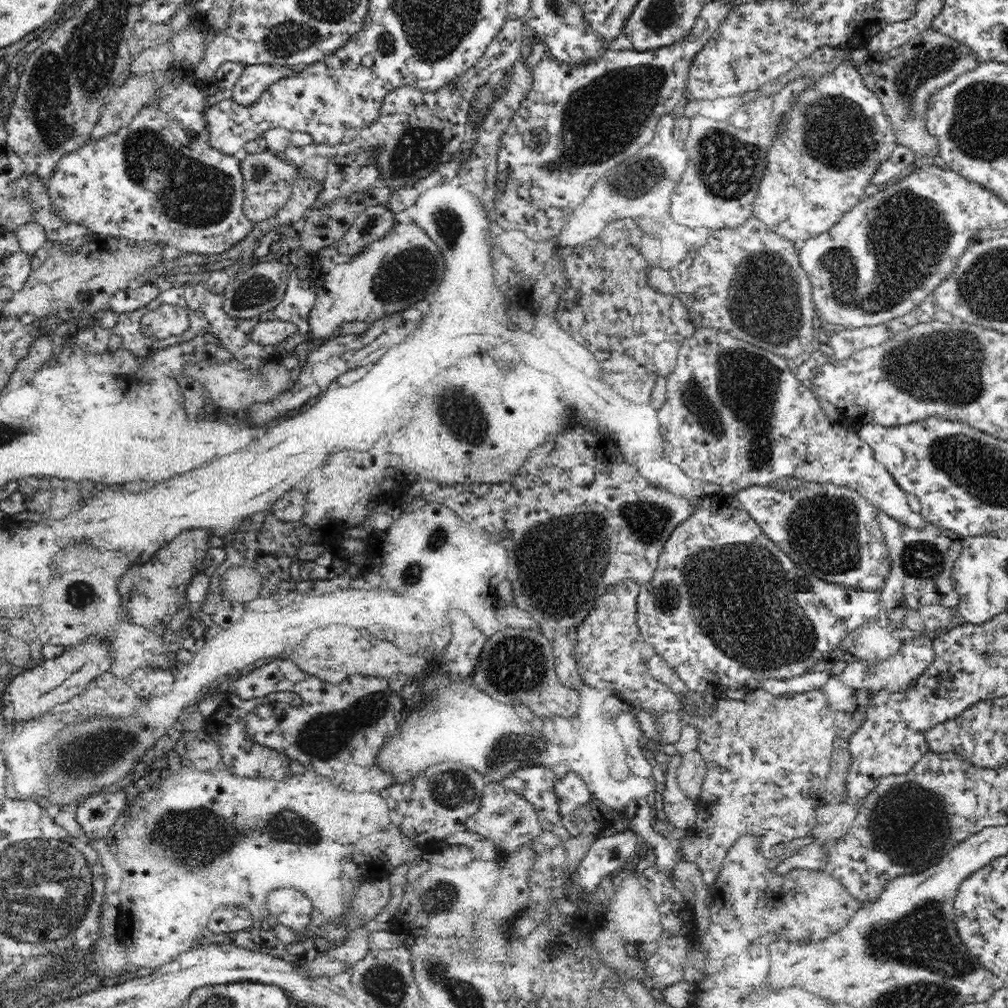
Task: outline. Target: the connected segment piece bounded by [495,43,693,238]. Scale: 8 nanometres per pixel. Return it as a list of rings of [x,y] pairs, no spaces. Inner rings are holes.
[[[676,43],[670,46],[659,48],[655,51],[640,52],[634,50],[629,46],[624,46],[621,49],[606,49],[594,63],[586,67],[568,67],[564,63],[553,59],[552,57],[541,60],[533,68],[534,84],[528,96],[522,101],[518,112],[512,118],[510,126],[506,129],[504,136],[502,136],[496,163],[496,222],[502,228],[524,228],[524,232],[532,232],[532,237],[544,238],[552,237],[554,234],[560,232],[561,225],[564,224],[564,219],[568,216],[568,212],[574,210],[575,204],[580,204],[581,196],[586,192],[586,189],[593,185],[593,183],[604,175],[606,170],[610,170],[614,166],[623,163],[624,161],[634,160],[638,161],[639,153],[645,150],[649,145],[653,144],[655,130],[659,120],[668,114],[676,115],[686,105],[688,98],[686,93],[686,84],[688,80],[689,70],[693,62],[684,68],[674,68],[674,66],[682,66],[682,64],[672,64],[678,62],[682,58],[682,48],[680,44]],[[674,70],[682,70],[678,72],[678,78],[666,78],[666,74],[676,74]]]

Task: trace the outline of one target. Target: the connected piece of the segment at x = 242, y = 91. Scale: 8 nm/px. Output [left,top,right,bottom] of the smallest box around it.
[231,65,293,106]

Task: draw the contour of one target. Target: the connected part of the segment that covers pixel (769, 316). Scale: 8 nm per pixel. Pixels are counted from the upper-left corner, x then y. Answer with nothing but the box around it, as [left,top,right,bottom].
[670,215,814,359]

